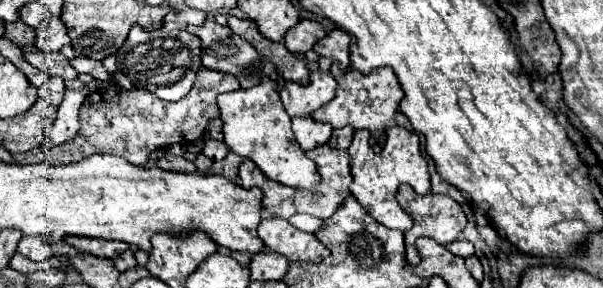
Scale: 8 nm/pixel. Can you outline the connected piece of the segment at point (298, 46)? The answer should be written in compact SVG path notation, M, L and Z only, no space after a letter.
M301 20L299 24L295 24L287 34L285 34L285 48L289 48L295 54L305 54L307 50L313 48L313 44L317 40L321 40L325 36L325 30L319 22L313 20Z

